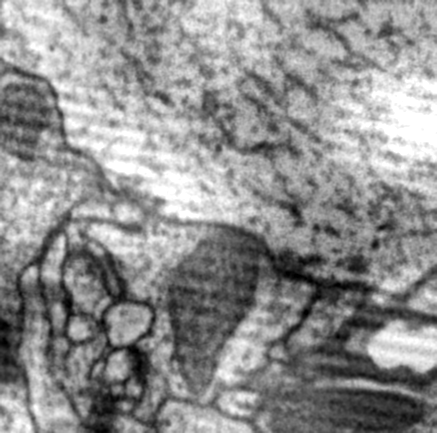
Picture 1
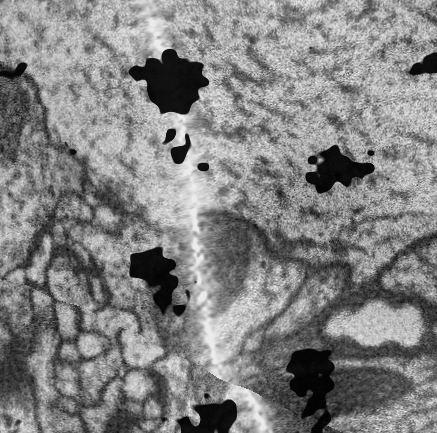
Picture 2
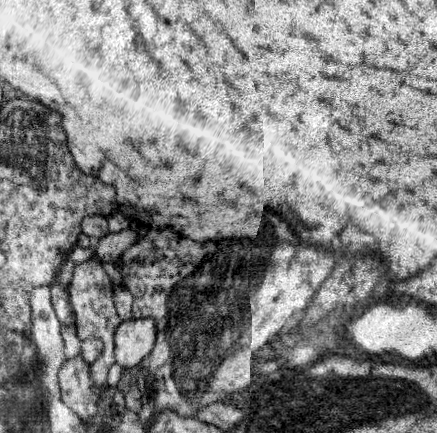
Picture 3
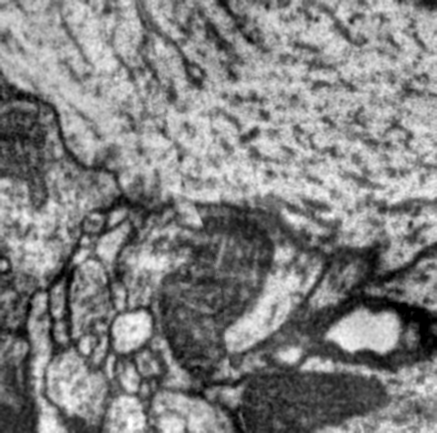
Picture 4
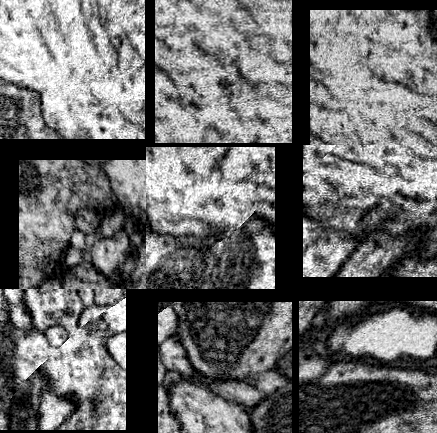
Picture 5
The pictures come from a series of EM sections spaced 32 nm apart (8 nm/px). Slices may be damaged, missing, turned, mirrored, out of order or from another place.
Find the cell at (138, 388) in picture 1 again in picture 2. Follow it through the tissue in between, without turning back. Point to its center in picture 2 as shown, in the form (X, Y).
(154, 408)

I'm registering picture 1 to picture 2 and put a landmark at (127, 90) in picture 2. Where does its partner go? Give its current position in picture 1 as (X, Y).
(143, 94)

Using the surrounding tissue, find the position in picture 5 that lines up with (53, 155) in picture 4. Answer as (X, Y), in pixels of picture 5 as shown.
(32, 127)

